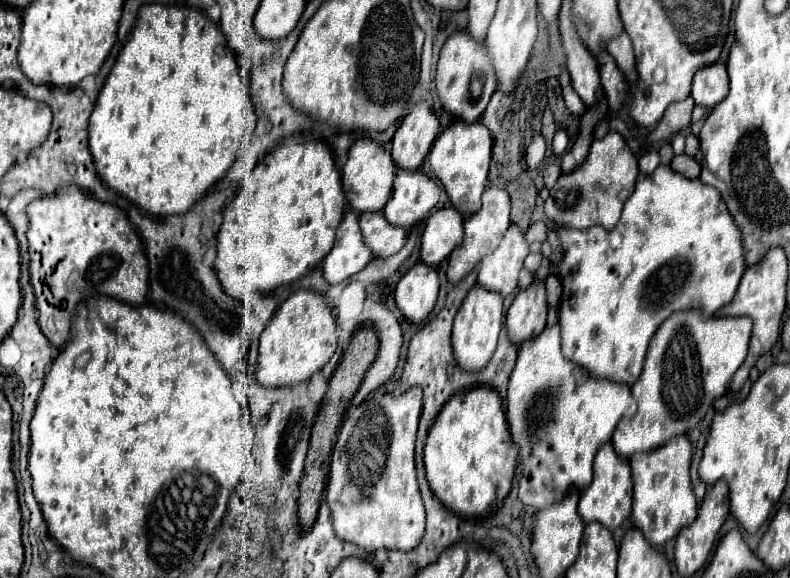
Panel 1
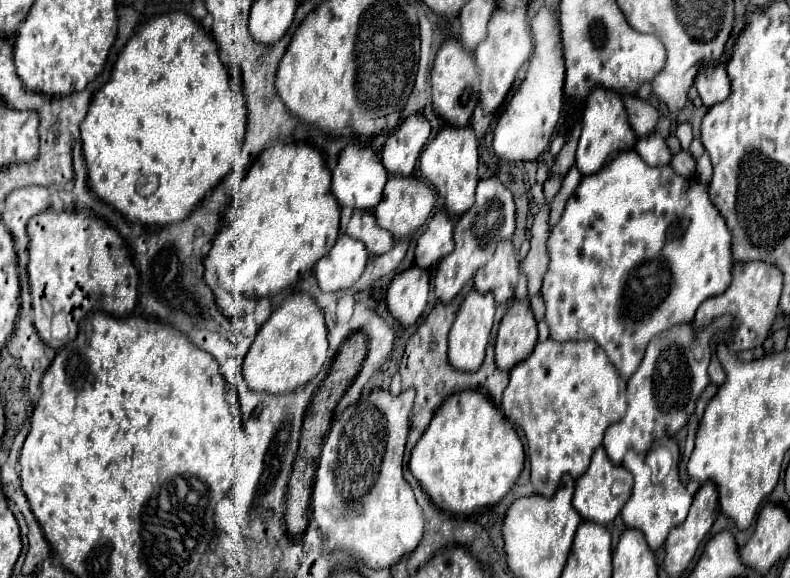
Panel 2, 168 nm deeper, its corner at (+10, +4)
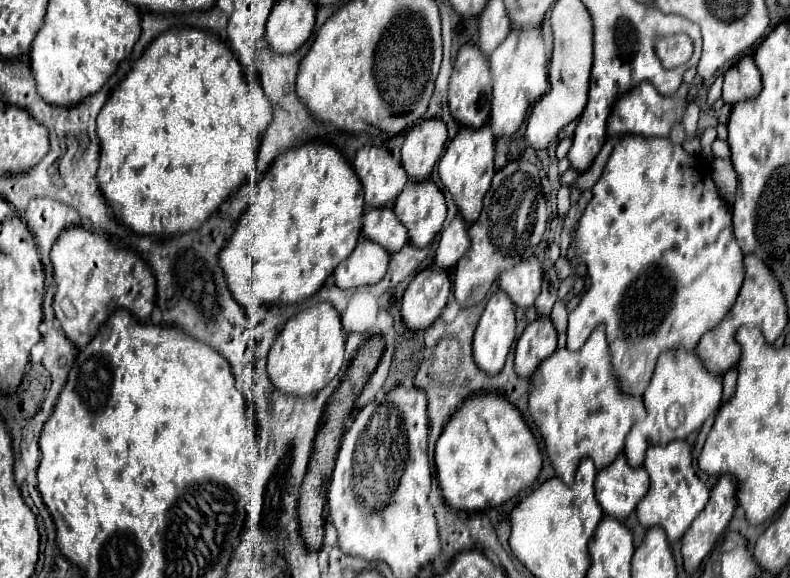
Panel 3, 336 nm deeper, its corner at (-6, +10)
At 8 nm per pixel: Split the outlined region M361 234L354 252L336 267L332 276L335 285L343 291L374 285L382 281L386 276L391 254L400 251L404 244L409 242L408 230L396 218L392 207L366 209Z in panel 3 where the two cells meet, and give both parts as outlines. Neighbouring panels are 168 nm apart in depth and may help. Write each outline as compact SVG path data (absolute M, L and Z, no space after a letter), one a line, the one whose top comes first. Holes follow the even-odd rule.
M392 207L366 209L363 215L361 234L369 241L378 243L379 247L384 248L388 254L394 254L400 251L400 249L404 247L404 244L409 242L408 230L406 230L404 224L396 218Z
M360 236L354 252L343 261L332 276L335 285L343 291L379 283L386 276L391 254Z

